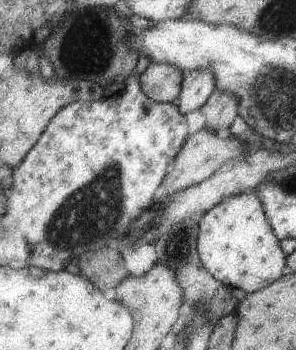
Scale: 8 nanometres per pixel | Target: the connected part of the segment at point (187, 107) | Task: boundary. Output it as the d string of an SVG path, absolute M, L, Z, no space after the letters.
M207 70L187 74L182 81L180 96L173 102L182 114L189 115L203 107L215 91L214 75Z

